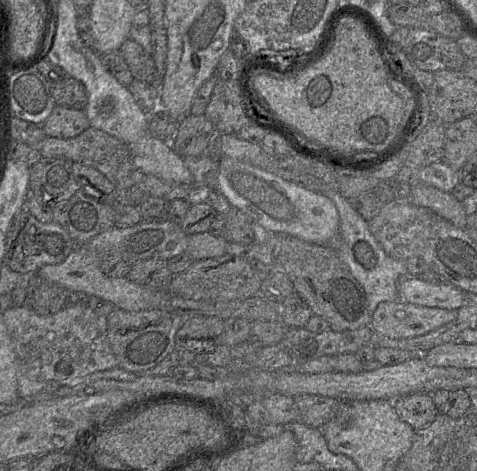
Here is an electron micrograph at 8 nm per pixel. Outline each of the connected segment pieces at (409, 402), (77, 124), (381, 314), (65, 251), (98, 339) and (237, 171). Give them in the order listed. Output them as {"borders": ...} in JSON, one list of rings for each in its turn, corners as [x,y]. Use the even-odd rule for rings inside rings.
{"borders":[[[[412,393],[396,398],[393,405],[399,418],[415,431],[430,425],[439,414],[432,393]]],[[[56,104],[42,127],[48,137],[69,139],[88,129],[90,123],[84,110]]],[[[399,299],[380,302],[371,315],[372,331],[399,339],[424,335],[454,321],[457,310],[417,305]]],[[[24,208],[14,216],[7,230],[4,264],[20,274],[34,274],[44,265],[64,261],[75,247],[63,226],[55,221],[41,222]]],[[[86,303],[70,304],[50,315],[39,315],[28,306],[9,307],[3,313],[3,322],[16,355],[19,398],[32,400],[50,380],[75,385],[92,373],[118,367],[108,342],[107,319]]],[[[222,157],[216,189],[227,198],[231,206],[244,211],[270,233],[288,234],[307,242],[327,244],[339,232],[338,211],[324,193],[312,191],[237,159]]]]}

